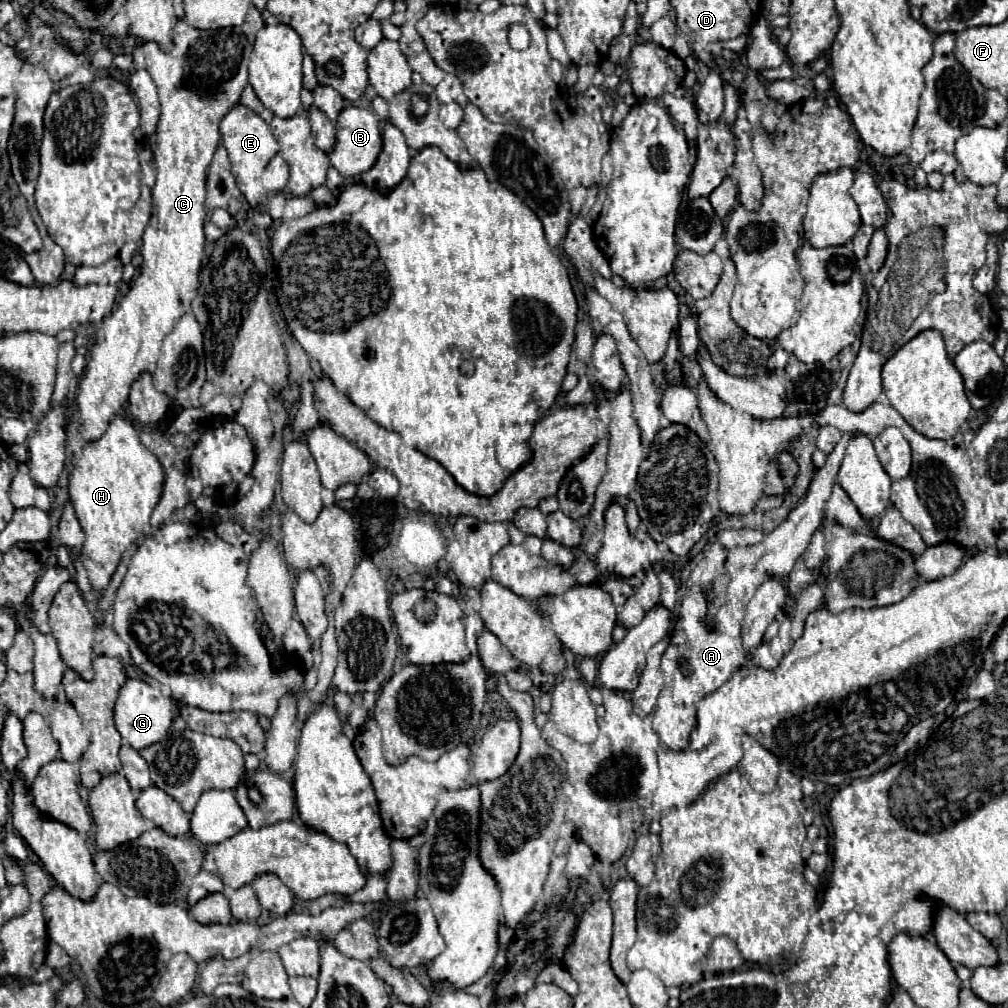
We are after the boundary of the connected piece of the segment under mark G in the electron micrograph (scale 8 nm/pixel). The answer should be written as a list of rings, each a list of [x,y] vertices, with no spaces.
[[[128,678],[126,684],[122,686],[122,690],[118,694],[118,700],[116,700],[116,706],[114,706],[114,726],[120,732],[122,740],[126,744],[130,744],[134,750],[140,752],[146,746],[150,746],[154,742],[160,742],[166,736],[170,724],[172,724],[170,704],[160,694],[160,690],[150,686],[148,682]]]

